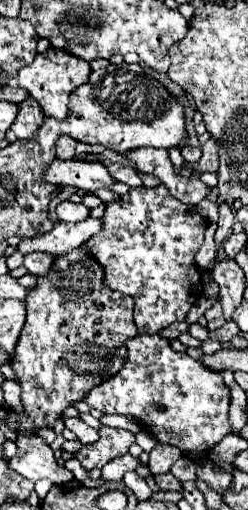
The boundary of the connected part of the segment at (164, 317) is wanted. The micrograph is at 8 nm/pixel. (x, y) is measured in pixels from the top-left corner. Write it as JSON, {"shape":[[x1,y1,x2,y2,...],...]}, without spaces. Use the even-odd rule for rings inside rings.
{"shape":[[137,187,123,195,119,201,109,203,103,215,103,229,93,235,85,245,87,251,95,255,95,259,105,269,105,283,121,291,123,295,131,295,135,299,135,325,139,333,157,333,159,329,183,321,195,299,203,293,201,289,201,271,195,263,195,253,203,243,203,233,207,221,199,215,197,207,185,205,177,201,169,189,165,187]]}

